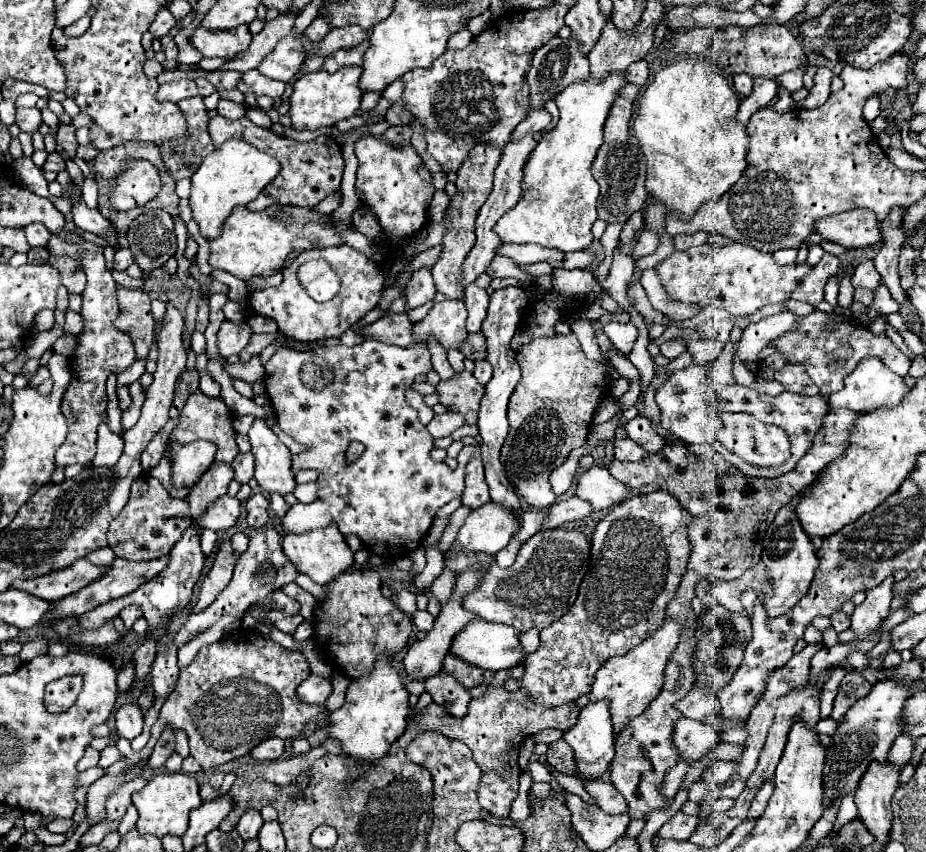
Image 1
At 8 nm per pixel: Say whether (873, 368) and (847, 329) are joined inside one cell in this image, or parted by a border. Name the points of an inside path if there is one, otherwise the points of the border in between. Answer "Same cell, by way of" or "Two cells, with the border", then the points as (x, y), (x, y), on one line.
Two cells, with the border (827, 398), (844, 388), (844, 379), (855, 370), (857, 364), (865, 356), (876, 356), (895, 374), (902, 377)

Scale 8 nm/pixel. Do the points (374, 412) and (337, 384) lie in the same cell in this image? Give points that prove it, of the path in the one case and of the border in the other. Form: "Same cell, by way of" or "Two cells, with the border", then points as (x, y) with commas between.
Same cell, by way of (365, 402), (346, 399)

